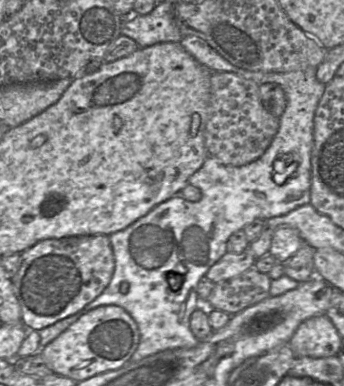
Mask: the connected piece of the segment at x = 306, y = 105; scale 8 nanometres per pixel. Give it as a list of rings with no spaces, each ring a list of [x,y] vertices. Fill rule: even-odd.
[[[191,35],[185,36],[180,41],[180,44],[184,48],[184,50],[187,51],[195,60],[197,60],[200,64],[210,69],[212,72],[233,72],[243,77],[244,79],[248,79],[248,80],[252,80],[256,82],[258,85],[262,85],[265,83],[275,83],[275,84],[280,85],[285,92],[286,99],[287,99],[287,105],[286,105],[285,111],[279,117],[279,123],[280,123],[279,129],[275,137],[273,138],[270,146],[267,148],[264,154],[258,159],[256,159],[255,161],[248,163],[246,165],[239,166],[239,167],[225,165],[216,157],[209,155],[207,159],[205,160],[203,166],[189,178],[189,182],[188,182],[189,184],[201,190],[202,197],[199,201],[191,202],[191,201],[184,199],[181,194],[176,194],[170,199],[155,206],[147,215],[138,219],[132,225],[128,226],[127,228],[121,231],[118,231],[118,232],[115,232],[109,235],[109,240],[111,243],[114,260],[115,260],[115,269],[114,269],[114,273],[113,273],[110,283],[105,288],[105,290],[102,292],[102,294],[98,296],[95,300],[93,300],[91,303],[89,303],[86,307],[84,307],[84,309],[82,309],[81,311],[79,311],[78,313],[72,316],[69,316],[63,320],[58,321],[57,323],[51,326],[48,326],[40,330],[38,333],[40,336],[41,349],[47,346],[54,339],[56,339],[71,324],[75,323],[81,316],[85,315],[89,311],[99,306],[105,306],[105,305],[117,305],[117,306],[122,307],[133,318],[133,320],[136,322],[138,326],[139,344],[129,361],[132,361],[132,362],[140,361],[150,355],[156,354],[164,350],[190,349],[190,348],[196,347],[199,343],[199,340],[196,339],[196,337],[193,335],[193,333],[190,330],[190,317],[196,309],[200,308],[200,306],[205,306],[200,303],[200,300],[198,298],[198,294],[197,294],[198,284],[200,280],[206,275],[208,270],[228,252],[227,242],[230,236],[239,230],[243,230],[243,228],[246,225],[250,224],[255,219],[258,219],[258,218],[259,219],[270,219],[276,216],[286,215],[292,210],[296,209],[297,207],[310,203],[311,183],[312,183],[311,160],[312,160],[312,150],[314,147],[314,117],[315,117],[315,112],[317,110],[318,104],[326,89],[326,85],[321,83],[316,77],[317,68],[309,68],[303,71],[293,71],[293,72],[286,72],[286,73],[260,72],[260,71],[252,72],[252,71],[238,68],[235,65],[232,65],[229,61],[223,58],[217,51],[215,51],[211,46],[209,46],[209,44],[206,41],[204,41],[203,39],[197,36],[191,36]],[[289,164],[296,165],[295,172],[288,177],[285,184],[277,185],[276,182],[274,181],[275,173],[283,173],[284,171],[286,171]]]

